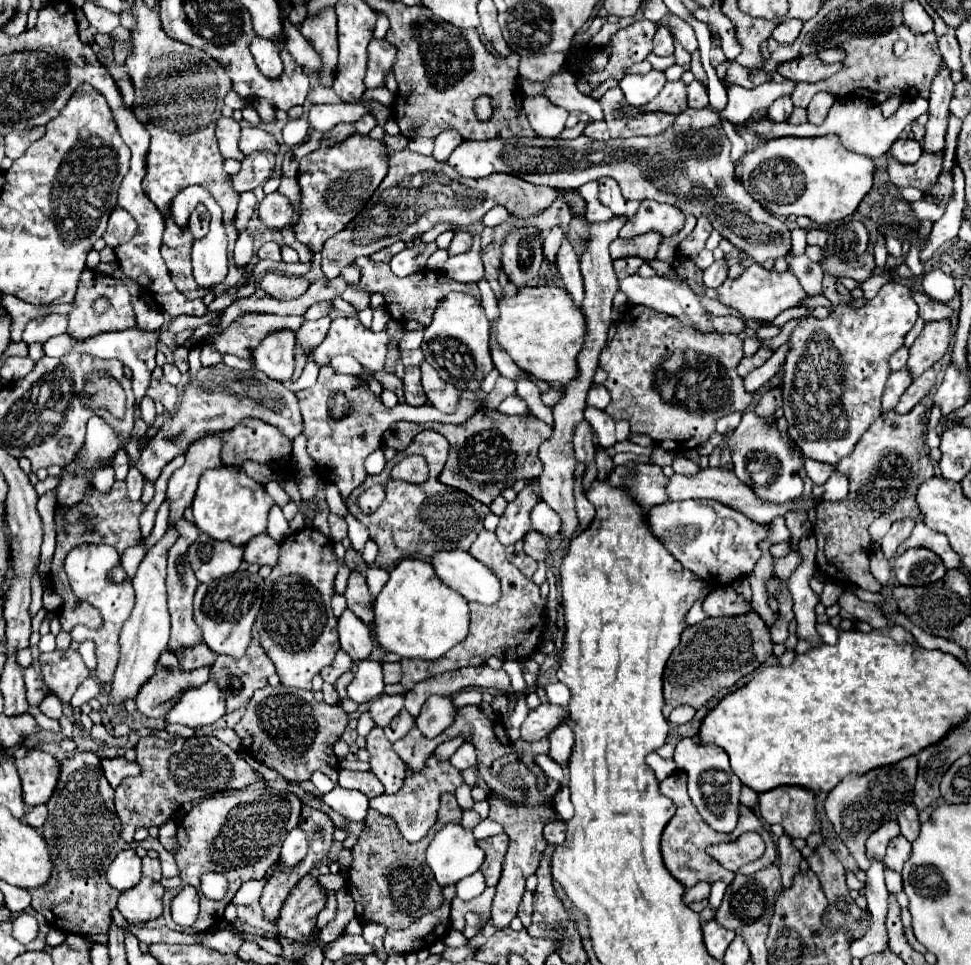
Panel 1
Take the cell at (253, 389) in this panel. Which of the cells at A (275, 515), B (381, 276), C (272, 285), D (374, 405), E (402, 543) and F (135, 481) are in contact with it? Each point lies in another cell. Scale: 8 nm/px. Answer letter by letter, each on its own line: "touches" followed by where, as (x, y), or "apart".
A: apart
B: apart
C: apart
D: touches (300, 411)
E: apart
F: touches (139, 471)

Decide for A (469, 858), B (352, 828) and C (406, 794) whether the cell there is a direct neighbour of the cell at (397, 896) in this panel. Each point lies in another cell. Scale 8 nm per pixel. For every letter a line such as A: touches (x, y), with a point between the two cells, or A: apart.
A: touches (434, 877)
B: touches (358, 836)
C: touches (398, 828)

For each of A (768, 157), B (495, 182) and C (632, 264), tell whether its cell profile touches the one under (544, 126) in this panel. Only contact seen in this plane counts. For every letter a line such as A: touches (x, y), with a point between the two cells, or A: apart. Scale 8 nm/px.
A: apart
B: apart
C: apart

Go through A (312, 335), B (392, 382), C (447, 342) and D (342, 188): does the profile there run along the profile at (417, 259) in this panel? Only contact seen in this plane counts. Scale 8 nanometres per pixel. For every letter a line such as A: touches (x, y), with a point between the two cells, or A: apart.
A: apart
B: apart
C: apart
D: apart

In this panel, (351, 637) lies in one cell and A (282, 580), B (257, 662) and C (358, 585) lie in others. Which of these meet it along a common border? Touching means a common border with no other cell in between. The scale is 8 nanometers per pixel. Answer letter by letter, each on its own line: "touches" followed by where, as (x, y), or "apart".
A: touches (337, 633)
B: apart
C: touches (356, 615)

